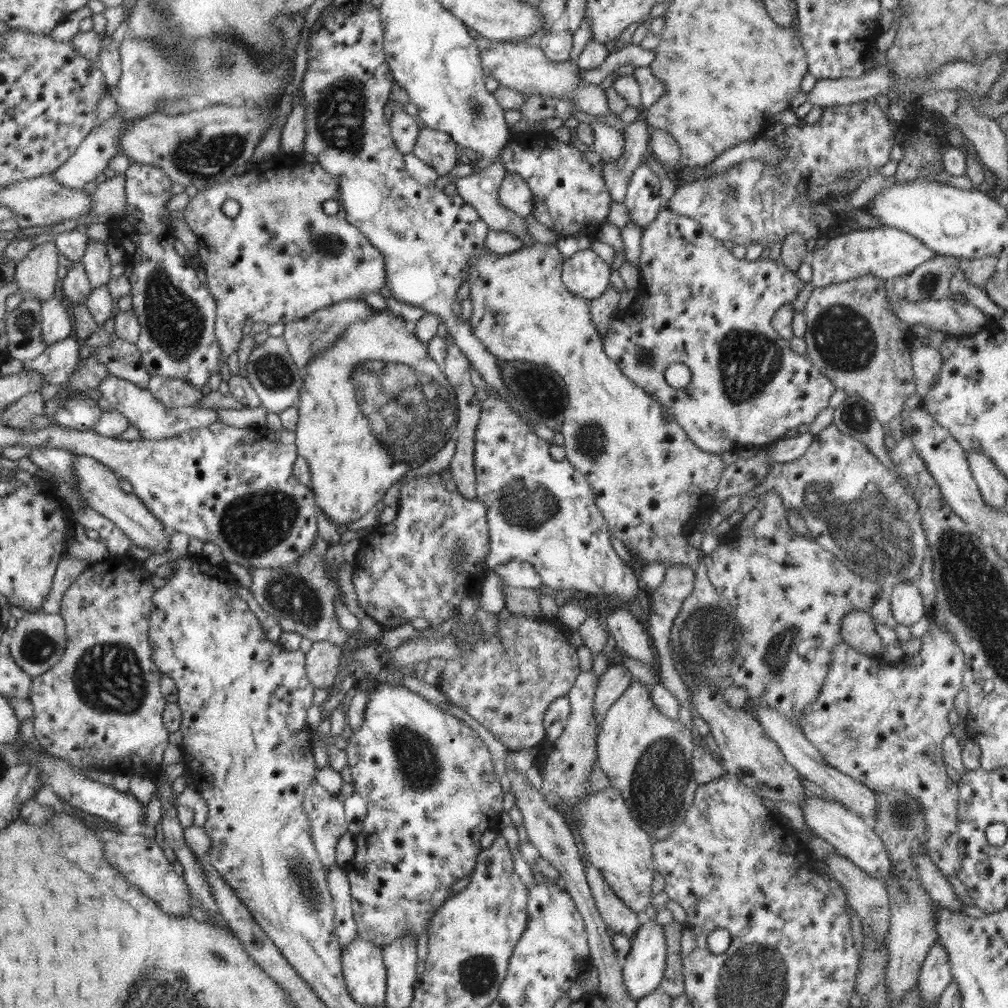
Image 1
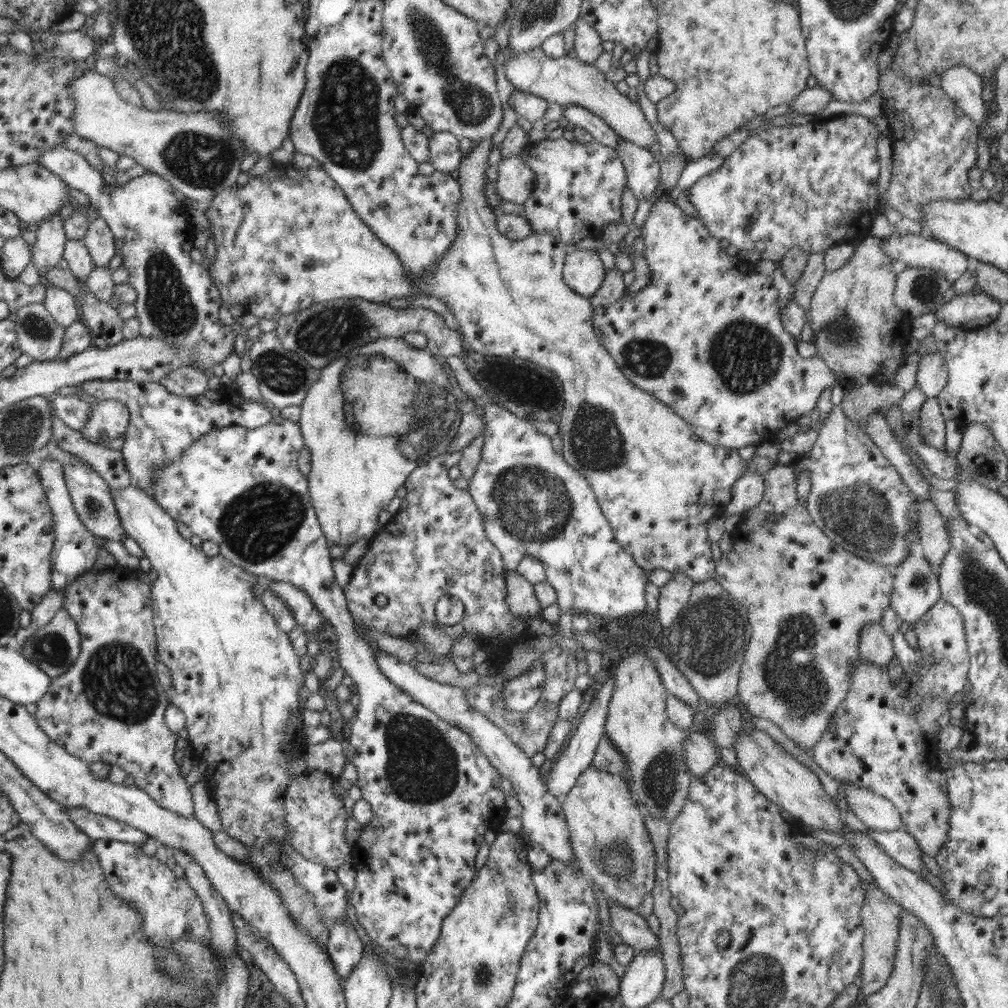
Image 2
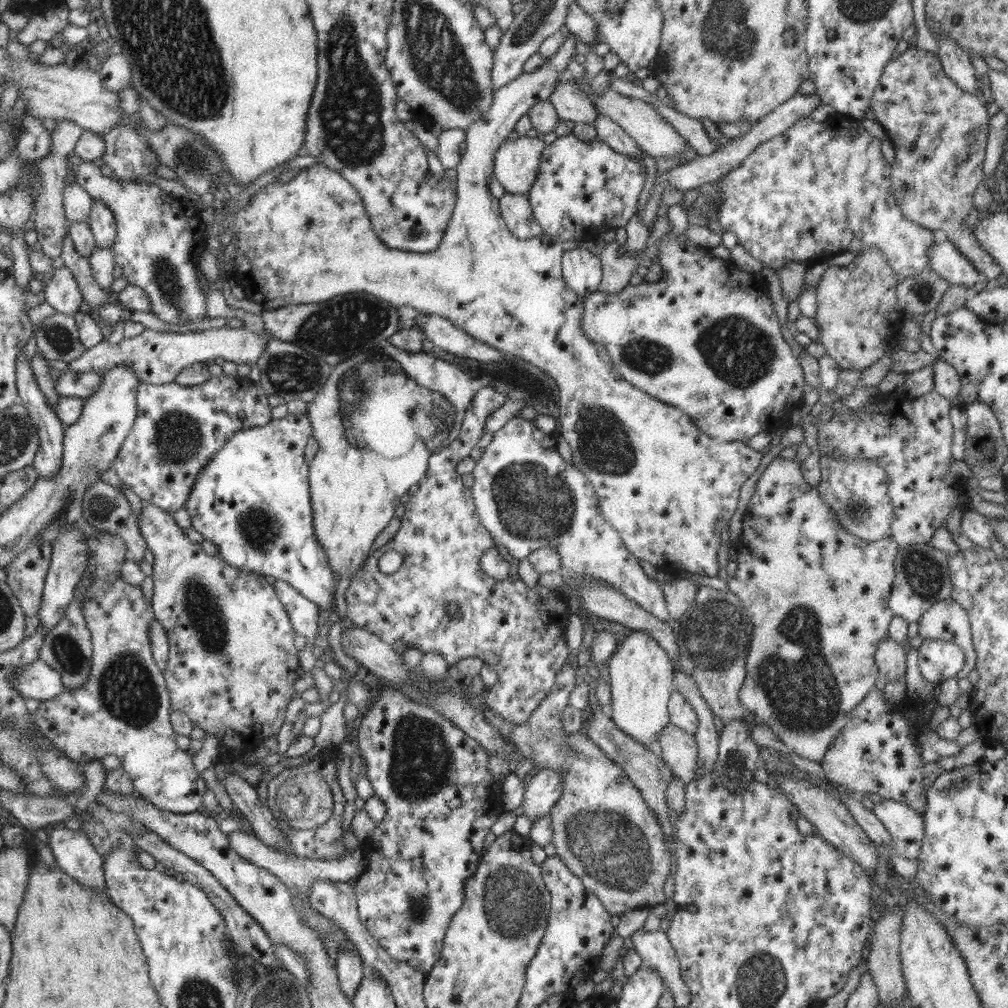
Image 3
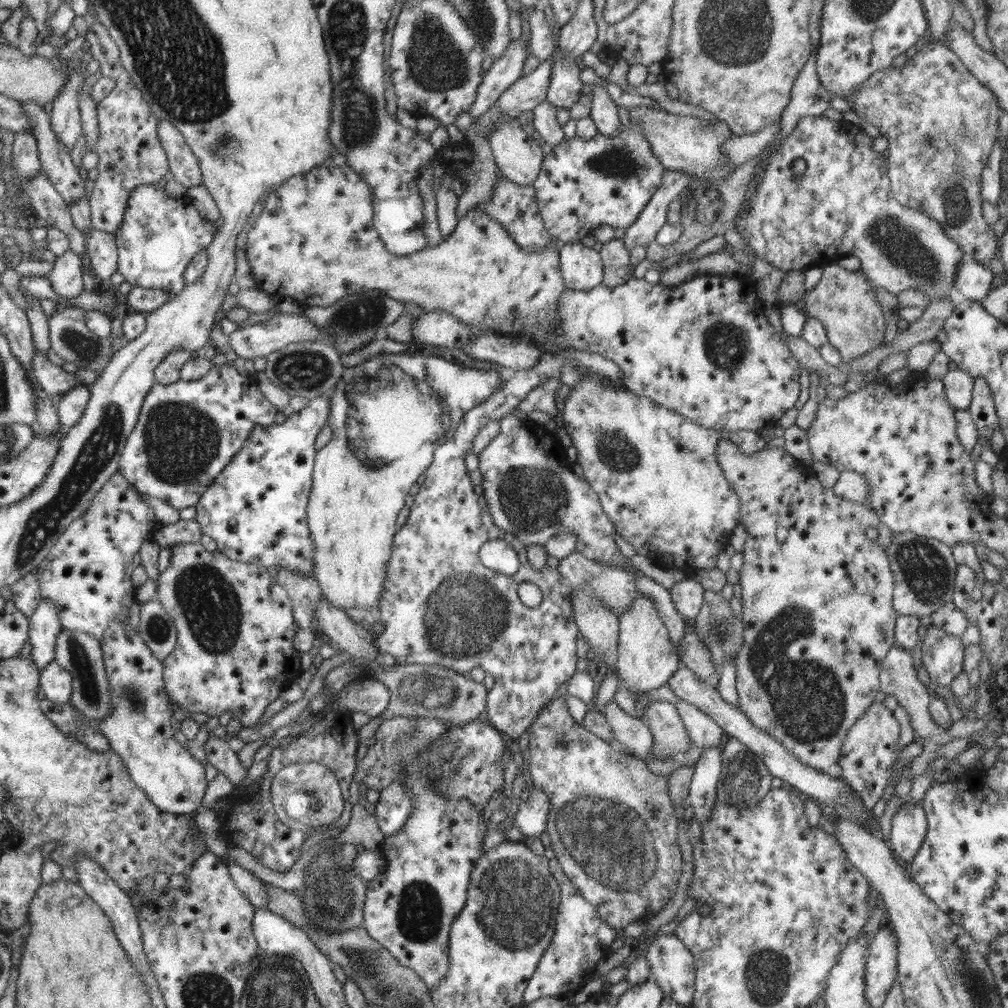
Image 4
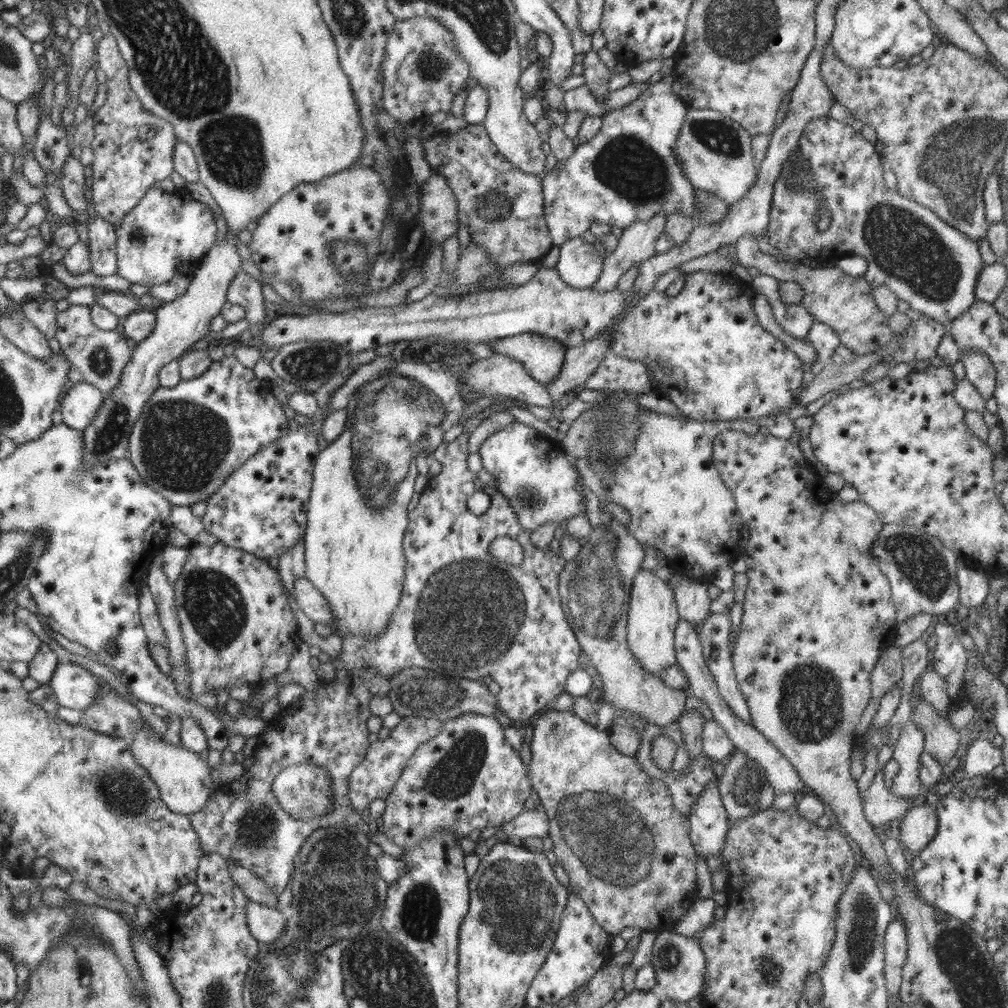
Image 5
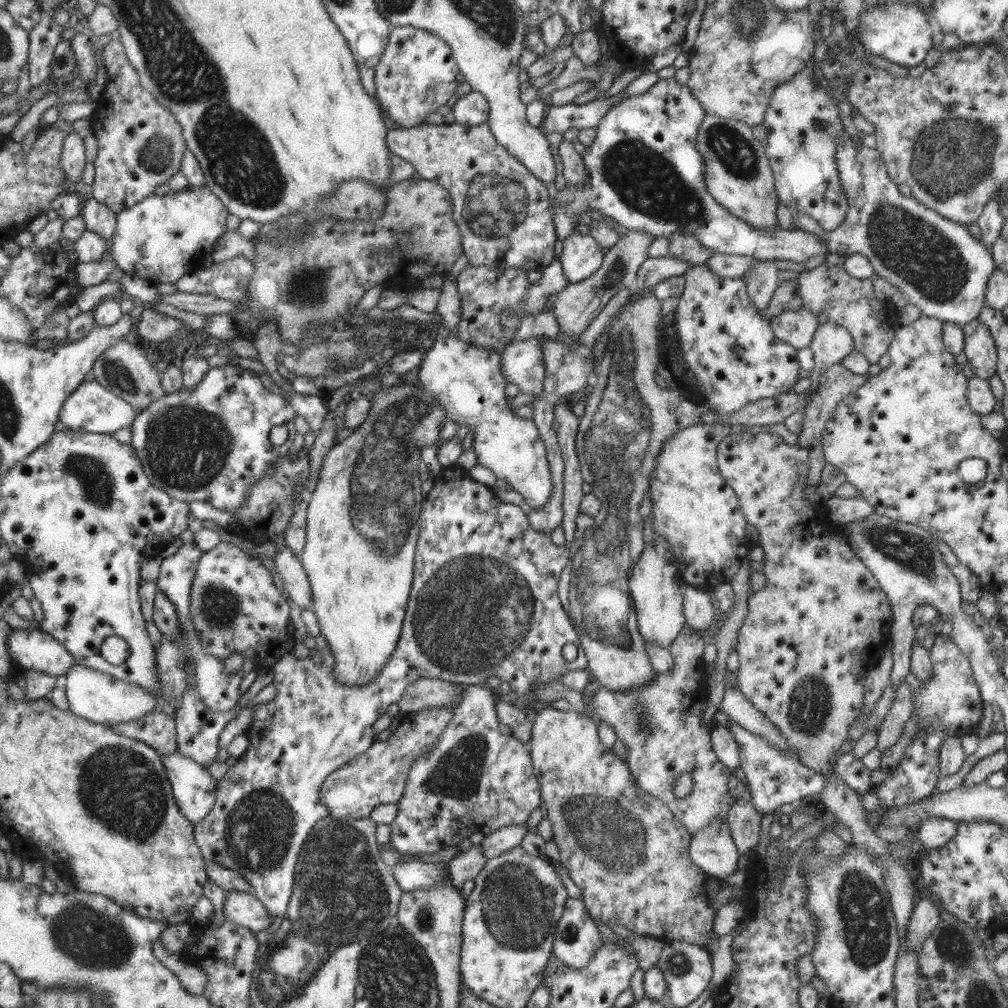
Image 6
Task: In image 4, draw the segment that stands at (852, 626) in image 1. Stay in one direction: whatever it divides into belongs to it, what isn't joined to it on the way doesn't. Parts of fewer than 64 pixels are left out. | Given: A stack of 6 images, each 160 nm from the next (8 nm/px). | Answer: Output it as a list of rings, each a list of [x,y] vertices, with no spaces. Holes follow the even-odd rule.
[[[896,645],[890,648],[884,660],[881,662],[879,683],[880,691],[888,696],[892,696],[896,704],[903,706],[906,712],[908,712],[913,732],[921,738],[922,746],[920,749],[938,750],[954,738],[971,735],[985,724],[984,720],[975,719],[971,714],[966,714],[960,720],[954,721],[948,728],[938,726],[932,720],[929,712],[929,702],[932,699],[932,695],[917,677],[915,656],[906,649],[901,649]]]

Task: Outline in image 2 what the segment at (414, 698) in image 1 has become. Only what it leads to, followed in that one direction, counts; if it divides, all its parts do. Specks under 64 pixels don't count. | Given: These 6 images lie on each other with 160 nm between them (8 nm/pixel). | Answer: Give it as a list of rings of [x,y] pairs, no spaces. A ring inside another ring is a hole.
[[[281,415],[272,417],[267,425],[259,426],[255,429],[230,425],[223,429],[211,430],[198,438],[196,442],[192,442],[191,447],[186,449],[185,453],[182,453],[178,460],[164,465],[158,470],[153,480],[154,496],[152,498],[162,509],[166,510],[166,513],[172,519],[176,520],[176,522],[184,523],[191,529],[193,535],[200,537],[203,541],[212,540],[212,542],[216,542],[219,546],[219,554],[229,562],[232,562],[232,565],[238,566],[256,576],[265,576],[274,581],[290,582],[290,584],[302,589],[304,594],[310,597],[319,613],[325,618],[325,622],[334,628],[341,667],[346,670],[346,675],[352,678],[353,684],[356,684],[356,690],[358,690],[358,707],[350,729],[348,756],[350,756],[350,762],[358,772],[357,786],[362,792],[362,798],[368,802],[374,813],[374,818],[368,823],[368,826],[362,826],[358,842],[353,848],[351,865],[356,871],[356,877],[355,888],[352,890],[352,894],[350,894],[350,904],[352,904],[352,908],[356,912],[356,918],[360,926],[364,928],[364,932],[368,934],[368,938],[372,942],[382,946],[394,958],[410,960],[410,962],[414,962],[419,967],[423,965],[428,951],[433,949],[436,940],[438,940],[444,917],[456,906],[460,895],[476,876],[474,861],[478,850],[480,850],[480,844],[484,842],[484,833],[488,829],[497,830],[498,826],[508,816],[507,808],[504,804],[505,794],[500,789],[502,776],[492,766],[478,746],[476,746],[476,743],[470,738],[469,734],[466,734],[461,728],[442,720],[437,714],[416,702],[410,694],[404,692],[404,689],[392,684],[382,674],[375,659],[373,645],[362,638],[362,632],[358,630],[354,617],[347,607],[344,589],[335,581],[332,567],[333,559],[330,557],[328,546],[329,542],[321,530],[315,510],[312,507],[307,477],[300,472],[297,465],[299,454],[304,447],[304,437],[300,432],[299,423],[292,422]]]

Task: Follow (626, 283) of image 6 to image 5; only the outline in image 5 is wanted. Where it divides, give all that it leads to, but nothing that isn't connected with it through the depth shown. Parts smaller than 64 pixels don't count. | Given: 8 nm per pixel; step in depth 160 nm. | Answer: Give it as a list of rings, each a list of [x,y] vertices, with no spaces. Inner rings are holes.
[[[656,213],[647,221],[636,221],[623,229],[616,250],[610,254],[603,254],[603,269],[600,278],[590,290],[608,294],[616,289],[623,274],[634,265],[656,254],[655,246],[658,237],[665,229],[667,218],[662,213]]]

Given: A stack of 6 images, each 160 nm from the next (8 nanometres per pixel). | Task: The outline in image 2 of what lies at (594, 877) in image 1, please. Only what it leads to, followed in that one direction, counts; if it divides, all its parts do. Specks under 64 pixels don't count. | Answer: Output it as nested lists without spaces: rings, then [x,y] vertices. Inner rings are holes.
[[[608,901],[607,903],[613,932],[618,934],[623,940],[622,942],[633,946],[638,952],[661,952],[659,938],[650,930],[648,923],[645,923],[645,917],[612,901]]]

